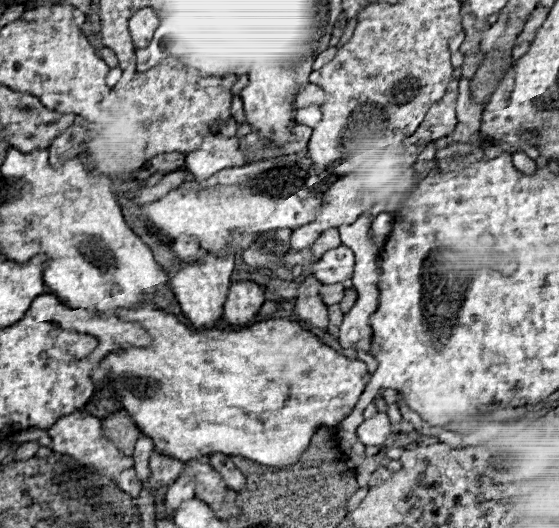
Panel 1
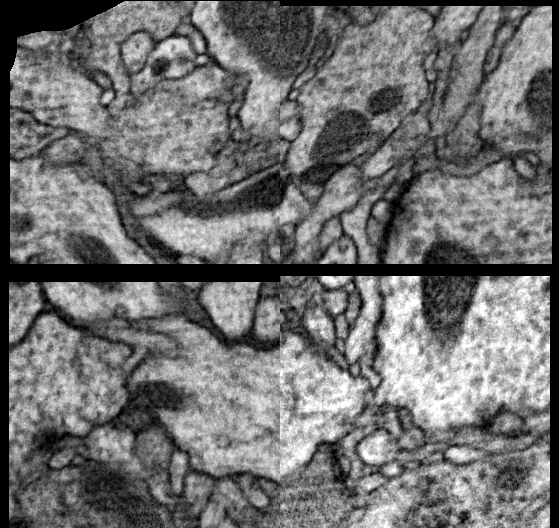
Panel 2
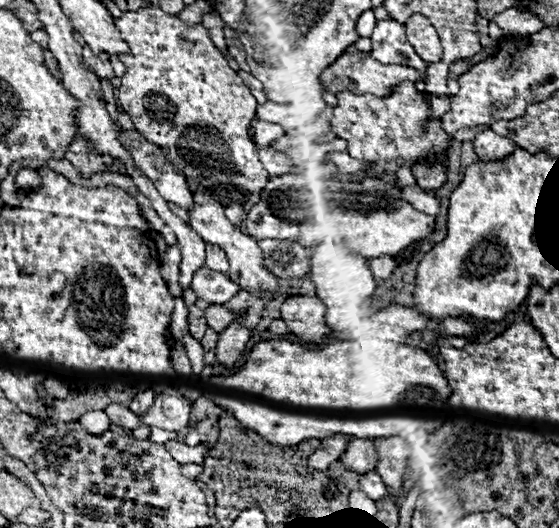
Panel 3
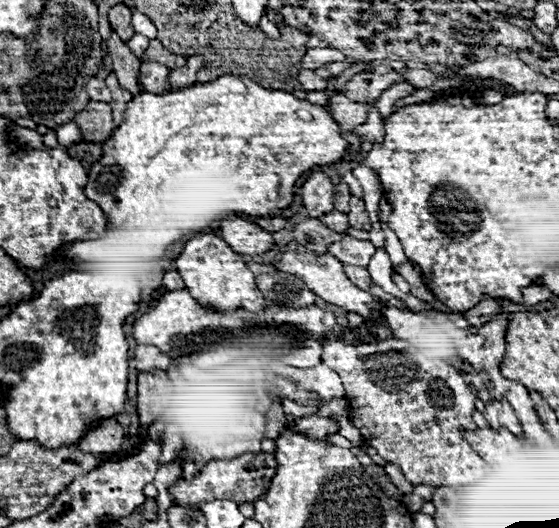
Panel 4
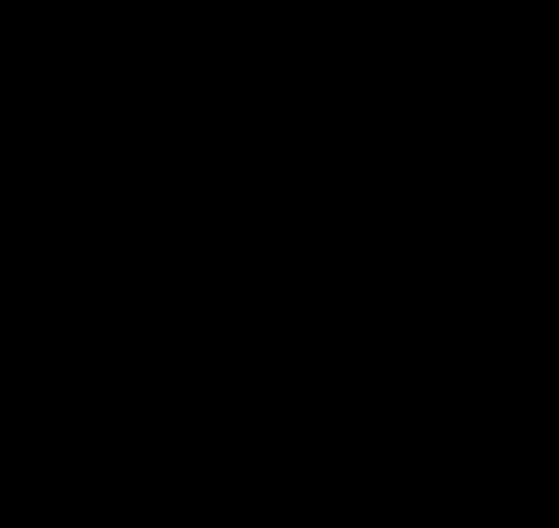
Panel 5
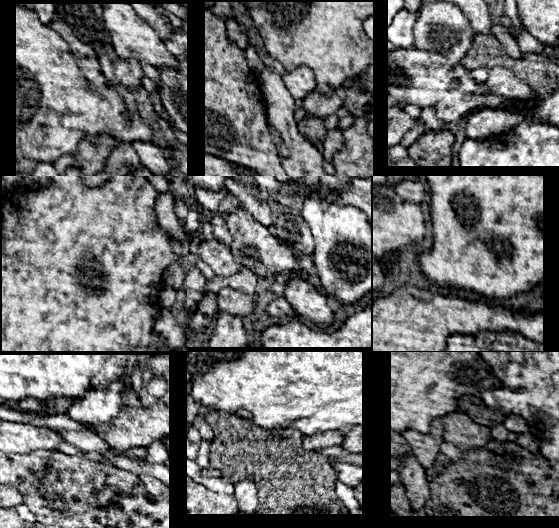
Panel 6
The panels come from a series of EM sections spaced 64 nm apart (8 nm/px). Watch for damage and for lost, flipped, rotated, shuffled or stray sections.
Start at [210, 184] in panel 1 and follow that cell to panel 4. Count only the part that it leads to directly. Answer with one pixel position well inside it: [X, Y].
[181, 326]

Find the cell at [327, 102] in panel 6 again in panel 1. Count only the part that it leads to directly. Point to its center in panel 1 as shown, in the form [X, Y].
[313, 96]

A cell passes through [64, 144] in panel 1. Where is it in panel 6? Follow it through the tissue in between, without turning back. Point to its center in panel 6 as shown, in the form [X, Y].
[484, 123]

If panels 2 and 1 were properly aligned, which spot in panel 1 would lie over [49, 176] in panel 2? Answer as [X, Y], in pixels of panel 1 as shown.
[55, 170]

